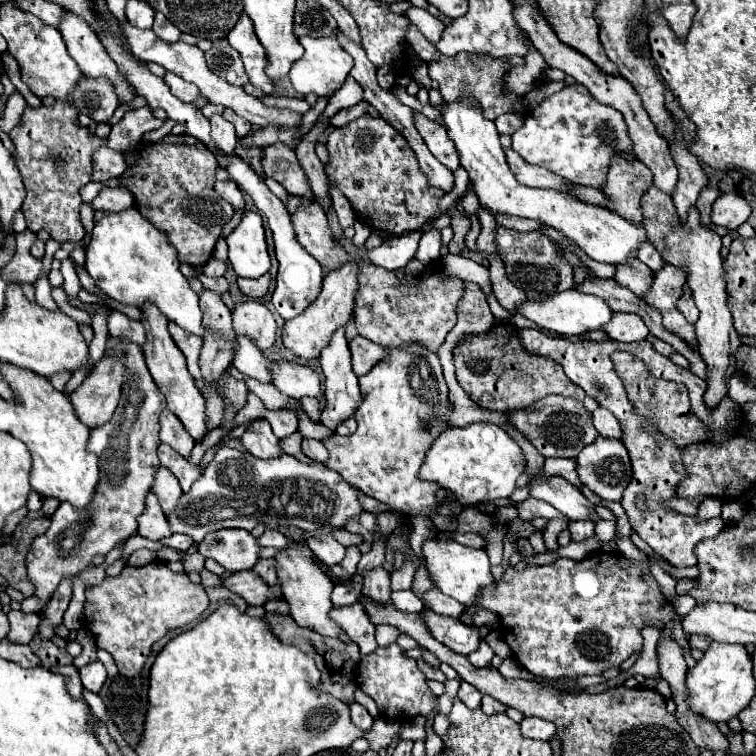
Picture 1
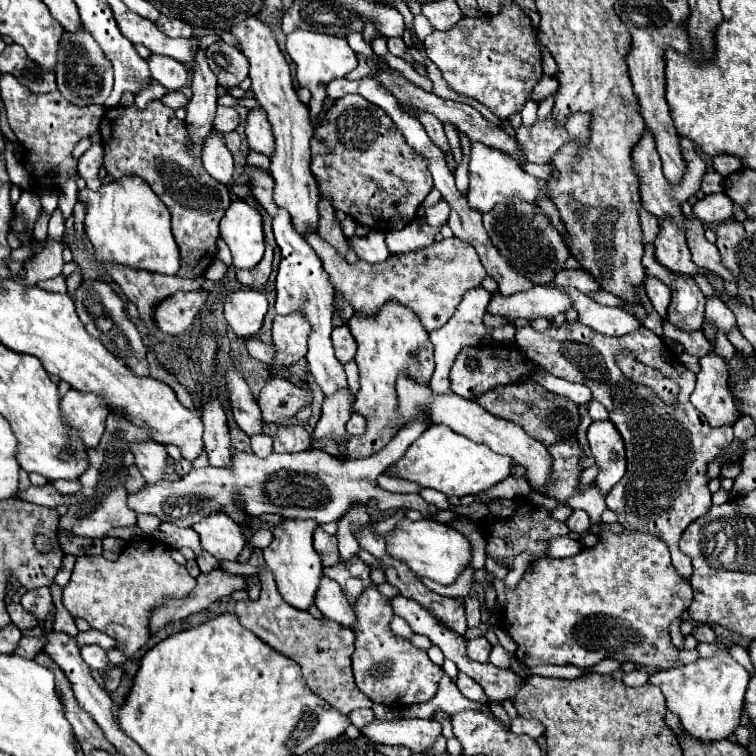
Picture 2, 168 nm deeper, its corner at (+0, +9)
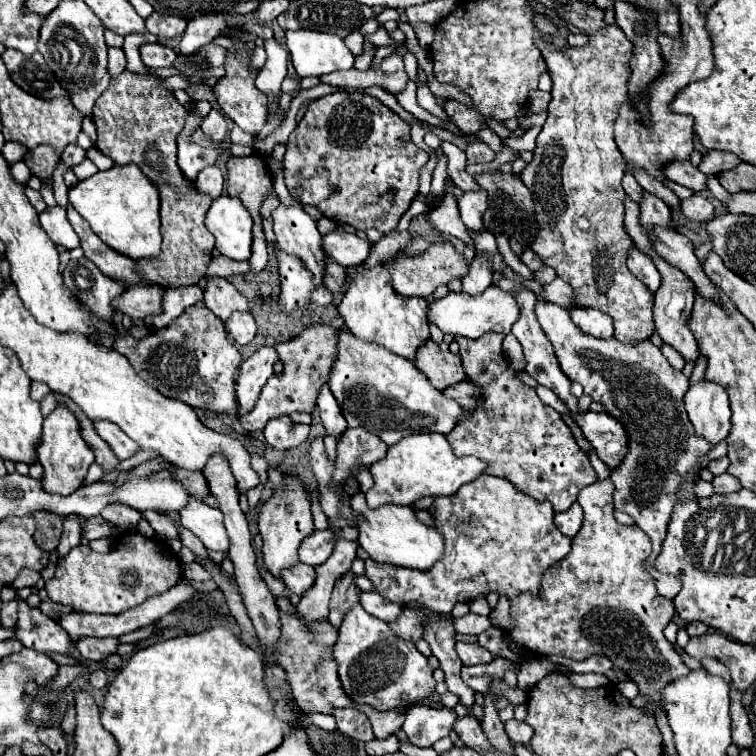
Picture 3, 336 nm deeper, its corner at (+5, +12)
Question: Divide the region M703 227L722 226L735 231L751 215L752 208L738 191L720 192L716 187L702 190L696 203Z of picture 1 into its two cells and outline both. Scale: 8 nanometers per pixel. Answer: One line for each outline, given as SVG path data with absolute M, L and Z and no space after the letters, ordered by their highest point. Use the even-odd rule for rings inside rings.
M708 187L702 190L700 197L697 199L696 207L700 214L700 222L703 227L713 226L711 220L712 204L722 192L716 187Z
M738 191L723 192L712 204L711 220L717 226L735 231L751 215L752 208Z

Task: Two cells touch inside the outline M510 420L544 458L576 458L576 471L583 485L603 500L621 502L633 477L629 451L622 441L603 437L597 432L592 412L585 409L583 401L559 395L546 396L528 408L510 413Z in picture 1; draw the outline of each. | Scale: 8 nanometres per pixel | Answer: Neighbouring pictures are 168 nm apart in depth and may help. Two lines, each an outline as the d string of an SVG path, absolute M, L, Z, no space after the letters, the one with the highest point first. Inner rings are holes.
M550 395L541 398L528 408L517 409L516 412L510 413L510 420L544 458L575 459L585 446L600 436L593 425L592 412L585 409L583 401L565 396Z
M600 435L597 440L585 446L576 459L576 471L583 485L595 492L603 500L621 502L625 488L629 486L633 477L629 451L625 448L622 441Z

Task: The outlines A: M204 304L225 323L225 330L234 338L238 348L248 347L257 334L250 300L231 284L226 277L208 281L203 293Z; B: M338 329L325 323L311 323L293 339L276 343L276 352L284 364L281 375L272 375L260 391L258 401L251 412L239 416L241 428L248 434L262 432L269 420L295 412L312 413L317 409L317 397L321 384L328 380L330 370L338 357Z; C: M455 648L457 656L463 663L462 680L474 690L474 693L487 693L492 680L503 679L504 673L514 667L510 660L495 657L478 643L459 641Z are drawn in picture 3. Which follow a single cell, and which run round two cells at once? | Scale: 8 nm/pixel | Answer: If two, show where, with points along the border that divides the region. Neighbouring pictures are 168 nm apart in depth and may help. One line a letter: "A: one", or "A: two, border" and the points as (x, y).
A: two, border (250, 313), (235, 312), (226, 323)
B: one
C: two, border (494, 656), (487, 663), (463, 666)

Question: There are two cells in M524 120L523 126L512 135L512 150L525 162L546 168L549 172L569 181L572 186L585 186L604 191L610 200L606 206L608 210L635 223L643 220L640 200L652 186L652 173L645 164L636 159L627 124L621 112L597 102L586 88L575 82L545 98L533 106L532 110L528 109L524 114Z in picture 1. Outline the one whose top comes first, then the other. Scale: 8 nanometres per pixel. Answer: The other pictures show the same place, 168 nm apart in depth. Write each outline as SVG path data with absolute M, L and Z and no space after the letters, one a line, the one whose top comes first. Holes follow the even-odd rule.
M578 82L564 86L524 114L523 126L512 135L512 150L525 162L546 168L572 186L603 191L609 167L618 157L636 159L622 113L597 102Z
M618 157L611 162L604 194L609 198L606 207L626 220L643 220L640 200L652 186L652 173L639 159Z

